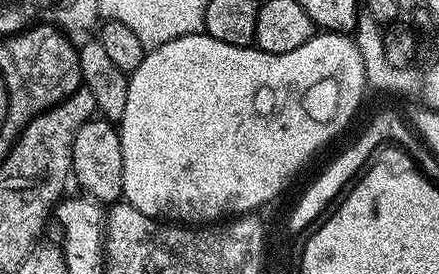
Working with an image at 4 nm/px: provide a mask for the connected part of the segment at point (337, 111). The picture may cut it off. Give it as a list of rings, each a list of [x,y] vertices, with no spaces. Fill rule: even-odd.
[[[316,31],[315,35],[305,42],[305,46],[297,46],[297,50],[289,50],[289,54],[269,54],[260,52],[254,46],[242,48],[229,42],[217,42],[217,38],[203,32],[194,32],[192,36],[182,36],[173,42],[165,42],[165,46],[150,49],[144,55],[141,66],[130,73],[127,85],[129,99],[125,102],[125,114],[118,121],[121,138],[121,158],[123,159],[123,195],[122,199],[132,204],[141,214],[162,218],[167,222],[178,222],[183,226],[206,226],[240,214],[251,214],[262,204],[267,204],[287,184],[287,179],[318,150],[327,144],[351,119],[363,100],[363,91],[368,91],[367,65],[364,53],[351,41],[350,35],[341,32]]]

